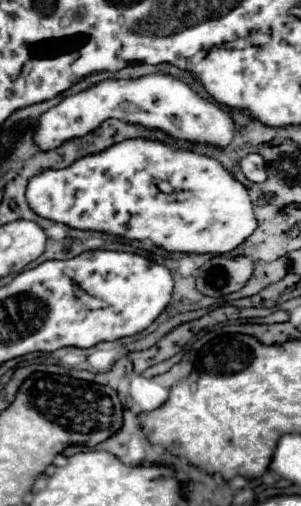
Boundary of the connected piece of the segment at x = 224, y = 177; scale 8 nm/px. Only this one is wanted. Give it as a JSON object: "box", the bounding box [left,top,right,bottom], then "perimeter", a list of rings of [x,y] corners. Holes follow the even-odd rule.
{"box":[26,140,256,254],"perimeter":[[[126,140],[126,142],[120,142],[118,146],[110,146],[110,150],[104,150],[102,154],[94,154],[94,156],[86,156],[86,158],[80,158],[78,164],[68,170],[68,172],[54,172],[54,170],[48,170],[46,174],[40,174],[40,176],[34,176],[28,184],[28,190],[26,190],[26,200],[30,204],[30,208],[42,216],[42,218],[48,218],[48,220],[54,220],[54,222],[60,222],[60,224],[66,224],[70,228],[78,228],[78,230],[96,230],[96,232],[106,232],[106,234],[114,234],[114,236],[122,236],[122,238],[128,238],[128,240],[150,240],[154,246],[166,250],[166,252],[186,252],[186,254],[226,254],[230,250],[234,250],[238,244],[242,244],[254,230],[256,230],[256,218],[252,214],[252,202],[250,202],[250,196],[246,192],[246,188],[234,180],[222,166],[220,162],[216,162],[214,158],[208,158],[208,156],[198,156],[194,152],[184,152],[184,150],[174,150],[170,146],[164,146],[164,144],[158,144],[158,142],[150,142],[150,140]],[[166,174],[186,174],[188,178],[182,178],[182,200],[178,200],[174,196],[174,186],[170,186],[170,178],[166,178]]]}

